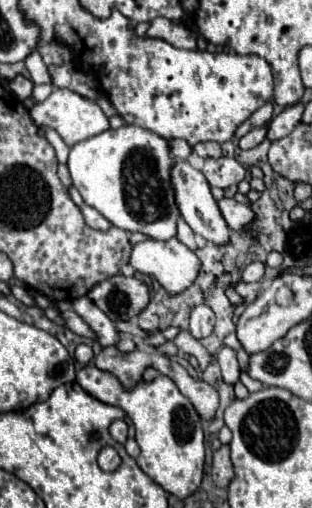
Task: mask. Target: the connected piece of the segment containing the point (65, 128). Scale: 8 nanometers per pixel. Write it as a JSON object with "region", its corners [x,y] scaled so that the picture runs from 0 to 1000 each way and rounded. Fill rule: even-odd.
{"region":[[[173,175],[147,199],[115,203],[96,215],[96,230],[115,246],[141,246],[154,254],[173,254],[205,274],[205,281],[218,289],[231,289],[231,285],[244,285],[282,270],[301,270],[301,266],[314,266],[353,250],[346,230],[327,222],[327,215],[301,199],[256,191],[250,183],[237,183],[224,175]]]}

